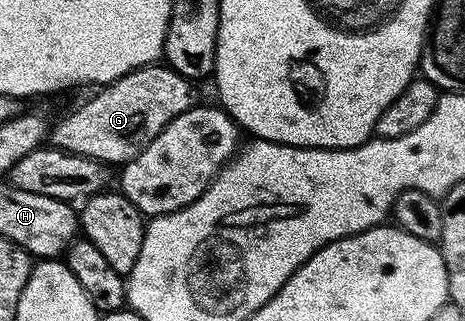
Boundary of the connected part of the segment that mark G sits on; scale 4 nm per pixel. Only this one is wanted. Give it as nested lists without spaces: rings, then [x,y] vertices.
[[[149,65],[126,73],[113,83],[101,86],[93,99],[88,99],[65,119],[53,122],[50,143],[59,151],[69,151],[82,157],[97,159],[105,165],[129,163],[174,117],[194,106],[193,80],[179,75],[167,65]]]

